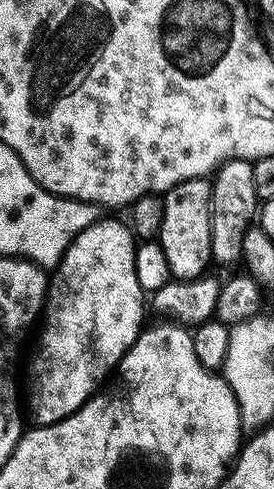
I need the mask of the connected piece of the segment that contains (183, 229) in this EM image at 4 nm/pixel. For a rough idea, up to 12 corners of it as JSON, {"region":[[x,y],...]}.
{"region":[[177,183],[156,232],[174,279],[210,263],[210,183]]}

